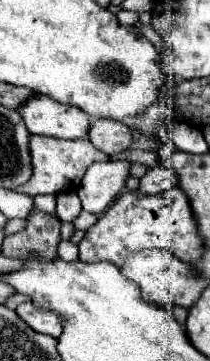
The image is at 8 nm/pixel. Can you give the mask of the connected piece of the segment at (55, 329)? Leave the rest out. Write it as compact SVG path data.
M22 302L22 304L16 308L16 314L18 314L30 328L34 328L34 332L48 334L48 336L54 336L54 338L58 338L58 336L62 334L60 318L58 318L54 312L44 312L44 310L34 308L30 302Z

